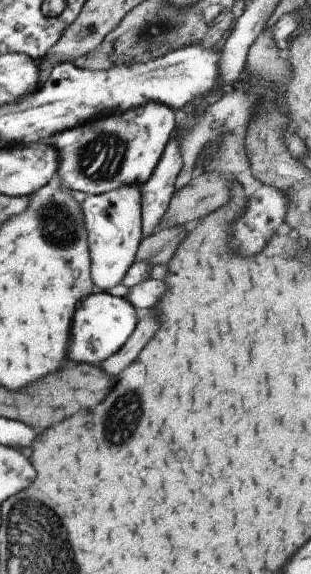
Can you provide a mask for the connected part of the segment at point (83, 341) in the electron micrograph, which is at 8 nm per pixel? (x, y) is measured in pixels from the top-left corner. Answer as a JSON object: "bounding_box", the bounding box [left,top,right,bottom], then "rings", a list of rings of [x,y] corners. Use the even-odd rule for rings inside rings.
{"bounding_box":[66,292,136,366],"rings":[[[107,292],[92,293],[89,297],[83,298],[75,310],[66,358],[74,363],[98,366],[110,358],[110,354],[118,352],[124,346],[124,342],[134,332],[134,326],[136,326],[136,312],[128,300]]]}

